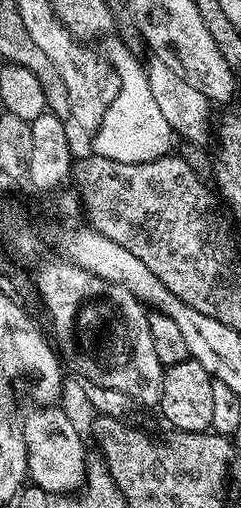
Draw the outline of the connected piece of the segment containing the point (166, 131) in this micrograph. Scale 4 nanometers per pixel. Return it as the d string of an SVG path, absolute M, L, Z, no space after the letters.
M106 37L101 40L100 51L118 78L118 92L112 97L112 103L102 118L102 124L93 132L93 154L108 157L108 161L125 163L147 163L171 154L175 150L176 136L172 125L164 121L156 101L152 97L152 88L148 85L143 60L138 60L120 40Z

